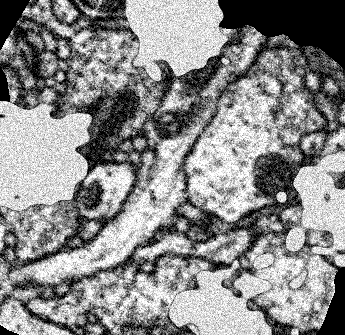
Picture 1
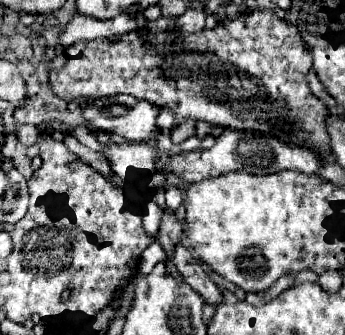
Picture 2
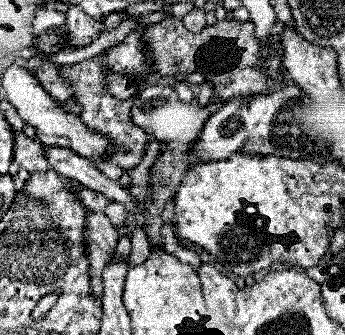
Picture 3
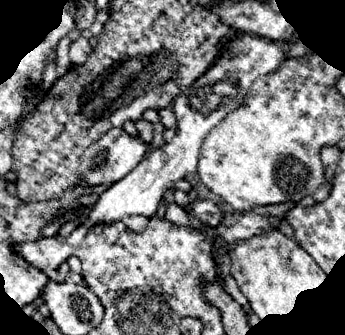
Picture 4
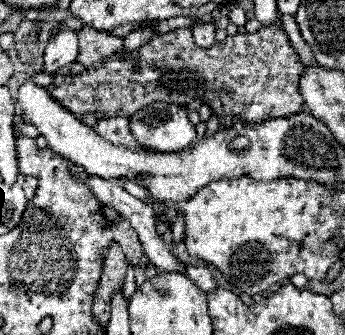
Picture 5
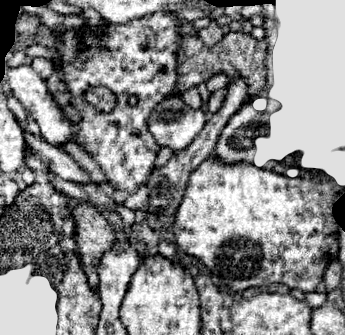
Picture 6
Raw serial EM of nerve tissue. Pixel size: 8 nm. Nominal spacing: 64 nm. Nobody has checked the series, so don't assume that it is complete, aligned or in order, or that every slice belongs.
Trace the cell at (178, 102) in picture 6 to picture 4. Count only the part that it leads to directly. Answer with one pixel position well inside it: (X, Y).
(116, 153)

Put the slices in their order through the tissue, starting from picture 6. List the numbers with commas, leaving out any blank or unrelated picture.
6, 3, 5, 1, 4, 2

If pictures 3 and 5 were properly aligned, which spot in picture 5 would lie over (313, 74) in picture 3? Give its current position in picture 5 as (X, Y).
(322, 90)

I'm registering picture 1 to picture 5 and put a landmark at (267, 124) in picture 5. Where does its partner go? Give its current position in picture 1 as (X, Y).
(158, 91)

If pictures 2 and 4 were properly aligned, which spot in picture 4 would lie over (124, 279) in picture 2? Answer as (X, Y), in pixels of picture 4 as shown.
(220, 280)

